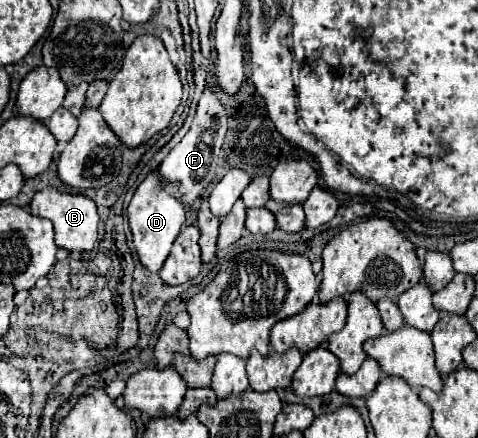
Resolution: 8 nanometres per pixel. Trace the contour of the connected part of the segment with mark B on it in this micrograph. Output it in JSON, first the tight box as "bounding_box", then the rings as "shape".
{"bounding_box":[30,189,98,253],"shape":[[[42,189],[34,195],[30,203],[30,213],[50,219],[54,223],[56,239],[54,243],[70,253],[88,253],[94,249],[96,243],[96,225],[98,225],[98,213],[92,199],[84,195],[72,195],[72,193],[60,193],[56,189]]]}

